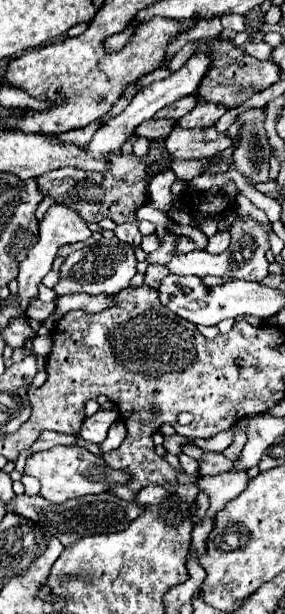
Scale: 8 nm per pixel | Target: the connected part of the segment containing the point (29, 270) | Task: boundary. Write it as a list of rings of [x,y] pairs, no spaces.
[[[54,204],[54,206],[48,208],[46,216],[44,216],[42,222],[40,222],[40,238],[38,238],[38,242],[34,244],[34,248],[28,252],[26,260],[22,260],[20,272],[18,272],[18,278],[16,278],[16,280],[18,280],[18,306],[20,306],[22,312],[26,310],[28,302],[38,296],[38,284],[40,284],[42,278],[50,272],[52,260],[54,260],[58,248],[60,248],[62,244],[88,240],[90,236],[92,236],[92,232],[90,232],[90,228],[88,228],[88,222],[82,220],[82,216],[80,216],[78,212],[74,212],[74,210],[68,208],[68,206],[60,206],[60,204]]]

